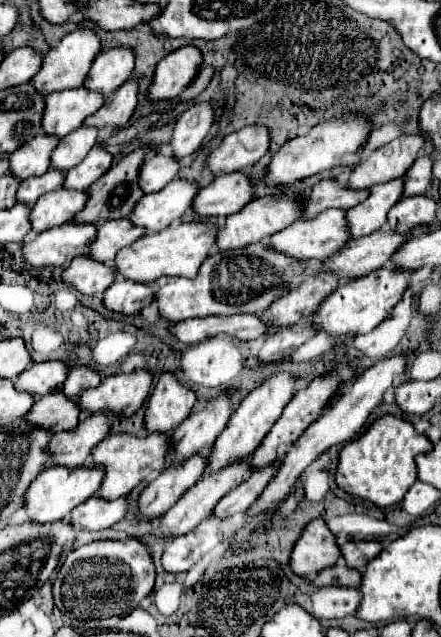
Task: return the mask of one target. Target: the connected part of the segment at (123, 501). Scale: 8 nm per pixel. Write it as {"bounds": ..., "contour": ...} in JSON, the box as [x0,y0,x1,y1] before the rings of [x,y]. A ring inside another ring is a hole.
{"bounds":[72,495,128,531],"contour":[[[94,495],[72,511],[72,523],[88,531],[100,531],[126,519],[126,515],[128,515],[128,497],[102,501],[98,495]]]}

